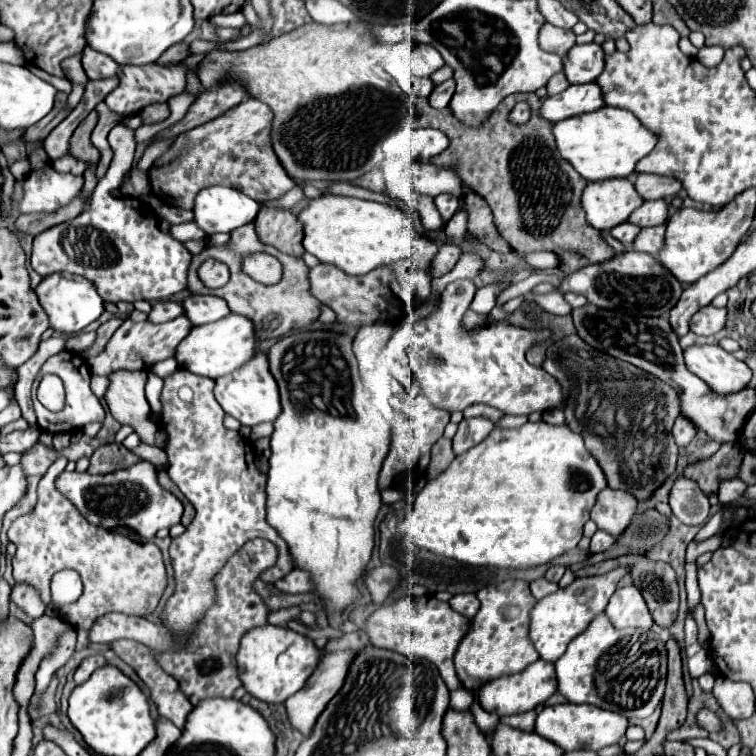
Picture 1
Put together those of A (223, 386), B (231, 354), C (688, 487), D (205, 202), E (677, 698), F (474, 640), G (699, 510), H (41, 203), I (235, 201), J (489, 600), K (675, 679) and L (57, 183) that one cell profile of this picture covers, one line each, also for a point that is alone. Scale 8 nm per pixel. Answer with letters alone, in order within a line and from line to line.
A
B
C G
D I
E K
F J
H L

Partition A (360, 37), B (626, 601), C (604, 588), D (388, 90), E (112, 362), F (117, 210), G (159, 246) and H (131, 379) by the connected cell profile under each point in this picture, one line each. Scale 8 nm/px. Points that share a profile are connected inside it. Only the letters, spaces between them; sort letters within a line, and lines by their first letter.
A D
B
C
E
F G
H

